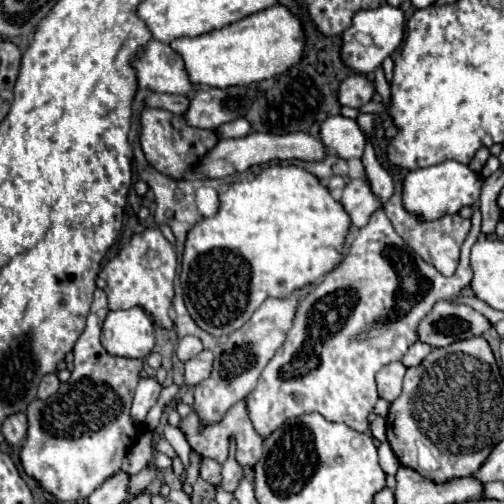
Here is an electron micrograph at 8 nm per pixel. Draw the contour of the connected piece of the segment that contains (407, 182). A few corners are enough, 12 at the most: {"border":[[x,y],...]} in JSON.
{"border":[[448,160],[408,172],[404,210],[438,220],[472,206],[482,180]]}

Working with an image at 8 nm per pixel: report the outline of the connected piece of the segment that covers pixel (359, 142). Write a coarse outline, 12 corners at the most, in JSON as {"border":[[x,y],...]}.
{"border":[[332,116],[320,142],[344,160],[362,156],[366,136],[356,120]]}

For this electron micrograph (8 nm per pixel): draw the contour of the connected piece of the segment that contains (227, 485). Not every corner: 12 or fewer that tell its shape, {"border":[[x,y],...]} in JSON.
{"border":[[236,458],[222,464],[220,486],[226,492],[234,492],[242,478],[242,466]]}

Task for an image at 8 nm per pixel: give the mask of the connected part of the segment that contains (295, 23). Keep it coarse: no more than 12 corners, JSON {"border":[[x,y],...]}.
{"border":[[278,4],[176,38],[192,84],[246,86],[302,56],[300,20]]}

